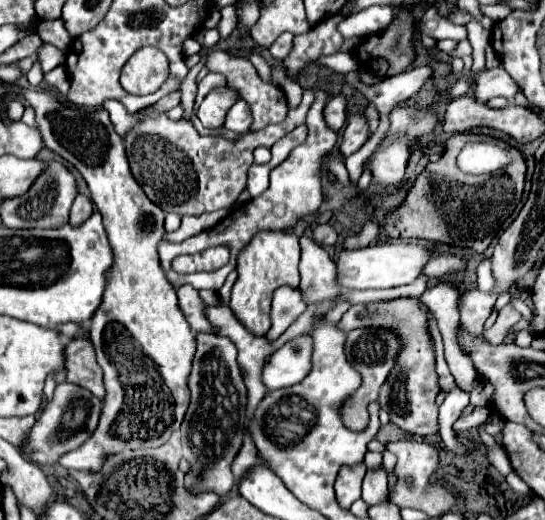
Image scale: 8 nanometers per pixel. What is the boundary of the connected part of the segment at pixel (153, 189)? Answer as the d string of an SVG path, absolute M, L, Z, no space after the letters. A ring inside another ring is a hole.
M305 88L303 94L307 94L307 98L303 98L299 108L289 110L283 122L270 124L257 132L247 132L233 142L221 136L201 136L191 120L175 122L167 118L167 112L145 116L125 136L133 176L147 198L163 212L201 216L203 212L231 208L245 190L247 170L253 164L253 150L263 144L273 146L279 138L305 122L305 116L315 102L315 88Z

